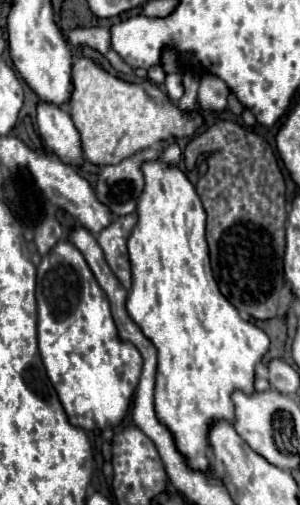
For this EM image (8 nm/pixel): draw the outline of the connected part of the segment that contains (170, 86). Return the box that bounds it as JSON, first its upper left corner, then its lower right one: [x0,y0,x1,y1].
[164,73,184,101]

